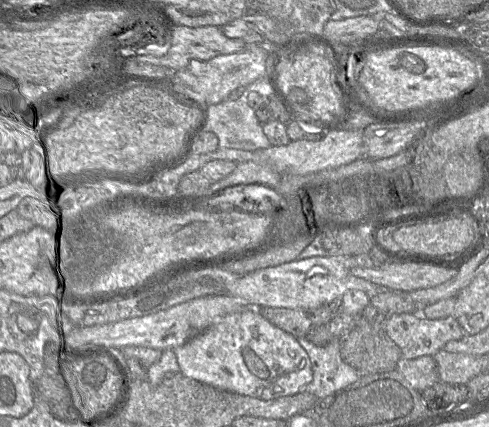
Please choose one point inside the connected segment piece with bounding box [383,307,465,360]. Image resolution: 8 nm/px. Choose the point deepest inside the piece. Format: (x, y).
(416, 336)

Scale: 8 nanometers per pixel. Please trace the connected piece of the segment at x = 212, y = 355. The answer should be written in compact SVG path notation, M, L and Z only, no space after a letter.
M255 308L243 309L225 316L173 351L176 355L180 373L184 376L218 390L262 400L273 400L295 395L304 390L313 379L309 356L299 344L297 338L272 324Z

